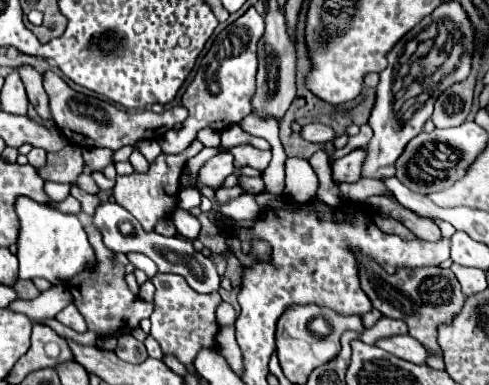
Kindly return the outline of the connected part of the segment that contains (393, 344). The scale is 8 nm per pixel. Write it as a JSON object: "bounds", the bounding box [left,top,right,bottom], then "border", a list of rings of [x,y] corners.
{"bounds":[377,335,427,365],"border":[[[409,335],[387,337],[383,341],[377,341],[377,347],[397,355],[399,359],[407,359],[407,361],[417,363],[417,365],[425,365],[427,363],[427,351],[425,351],[425,347],[419,341],[415,341],[413,337],[409,337]]]}

